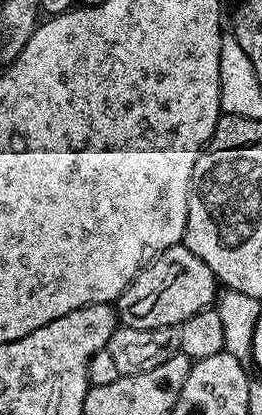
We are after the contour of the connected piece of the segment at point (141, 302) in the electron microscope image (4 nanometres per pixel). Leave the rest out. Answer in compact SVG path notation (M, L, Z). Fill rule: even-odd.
M180 243L169 247L163 253L150 258L149 264L140 269L135 278L127 285L127 290L119 296L117 302L117 317L123 325L138 329L156 329L157 327L178 327L185 319L197 315L197 311L212 308L217 301L217 282L213 271L187 249L186 244Z

